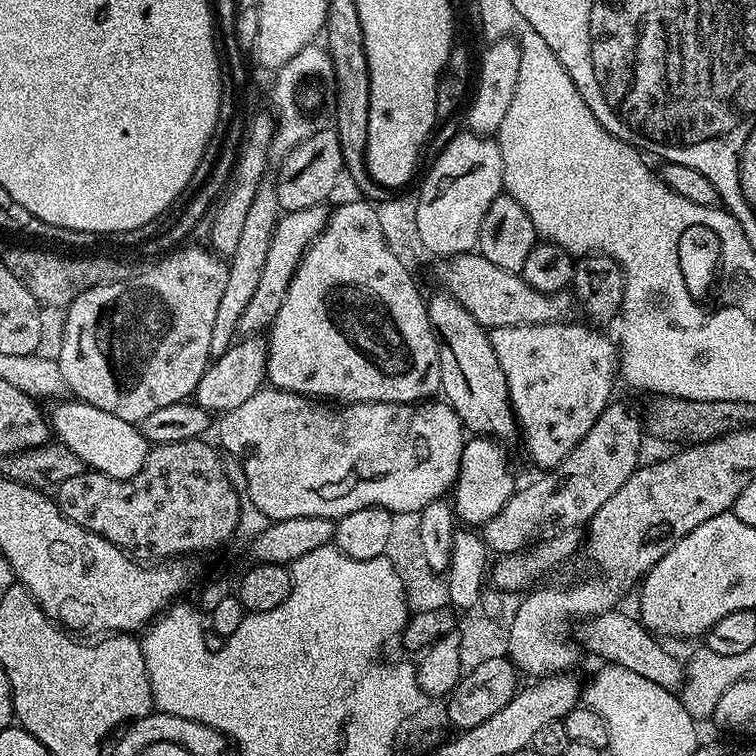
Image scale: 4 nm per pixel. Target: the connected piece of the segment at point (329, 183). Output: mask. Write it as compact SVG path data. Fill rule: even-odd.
M335 127L322 130L306 142L294 146L279 161L280 169L276 172L274 187L278 194L278 202L285 213L315 208L325 203L324 199L331 194L345 175L344 159L342 158L342 142L338 142Z

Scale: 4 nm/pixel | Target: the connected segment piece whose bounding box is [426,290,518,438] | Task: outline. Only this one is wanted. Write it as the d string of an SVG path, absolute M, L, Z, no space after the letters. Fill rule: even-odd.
M436 290L426 300L428 317L440 341L440 392L443 399L458 414L469 433L481 437L503 438L517 435L516 414L510 403L506 374L498 366L494 346L490 346L488 332L449 292Z

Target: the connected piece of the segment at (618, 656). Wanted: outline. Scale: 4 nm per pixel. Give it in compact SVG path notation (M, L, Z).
M613 610L610 612L603 612L602 614L598 614L597 616L591 617L583 623L579 625L580 628L580 640L579 643L582 645L584 643L584 648L588 652L593 652L594 655L596 656L601 656L601 661L610 663L610 664L617 664L618 666L626 666L626 670L634 670L634 674L642 674L642 678L650 678L650 682L658 682L658 686L662 686L663 688L671 688L673 690L679 689L681 685L684 683L684 669L685 665L682 663L682 660L679 660L678 657L675 656L674 653L672 652L667 652L666 649L663 648L662 645L659 644L661 641L657 639L653 633L649 632L647 628L644 627L643 624L640 623L639 619L635 615L632 616L628 612L620 612L621 610Z

